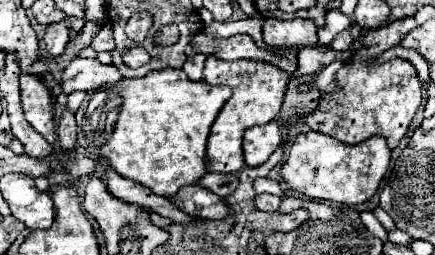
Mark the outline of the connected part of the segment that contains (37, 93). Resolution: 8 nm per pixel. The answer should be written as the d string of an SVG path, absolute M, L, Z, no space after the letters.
M21 76L19 86L21 86L21 106L23 106L25 120L49 144L55 144L57 142L57 136L55 136L57 122L53 118L51 92L43 88L43 82L39 80L39 76Z

